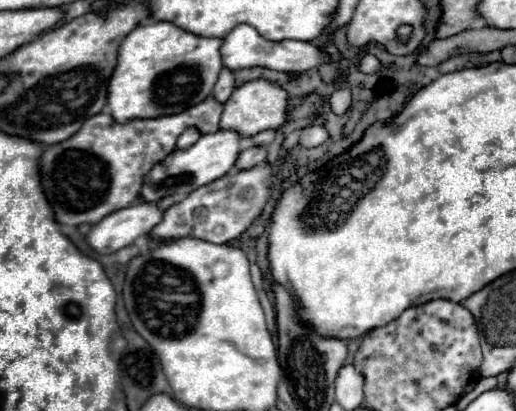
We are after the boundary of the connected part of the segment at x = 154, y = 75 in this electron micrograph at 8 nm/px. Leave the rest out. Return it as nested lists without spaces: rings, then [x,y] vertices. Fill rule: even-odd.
[[[151,21],[151,23],[139,25],[123,39],[119,47],[119,61],[113,71],[111,83],[109,83],[107,111],[119,123],[137,119],[137,117],[145,119],[145,117],[181,113],[211,95],[221,69],[223,69],[223,61],[219,61],[219,39],[217,37],[199,37],[167,21]]]

